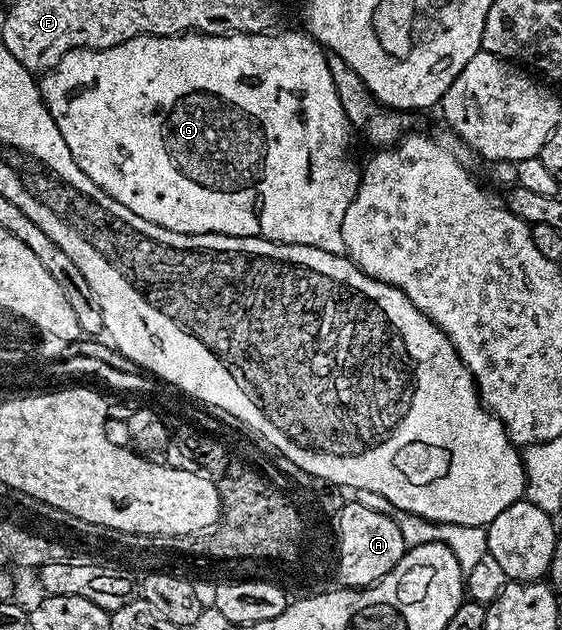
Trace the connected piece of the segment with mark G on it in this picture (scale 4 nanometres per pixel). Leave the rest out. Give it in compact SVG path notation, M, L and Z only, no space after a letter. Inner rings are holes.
M287 31L284 35L138 35L103 51L78 47L76 51L65 53L65 57L38 80L39 93L57 129L61 129L61 137L65 137L73 161L77 161L85 177L94 181L106 195L121 201L125 209L133 209L137 217L173 229L173 233L257 237L274 243L309 245L313 249L325 249L325 253L342 255L341 221L357 193L361 171L347 160L347 142L353 131L341 109L341 97L337 97L333 77L329 77L328 52L310 35L299 31Z

